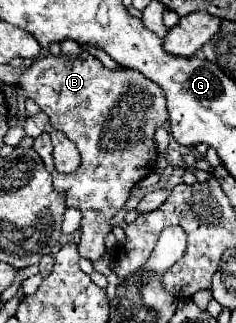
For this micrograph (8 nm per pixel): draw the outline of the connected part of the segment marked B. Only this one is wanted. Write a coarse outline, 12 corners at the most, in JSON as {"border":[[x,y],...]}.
{"border":[[89,53],[19,77],[81,153],[55,171],[83,213],[79,255],[107,255],[109,219],[157,163],[163,91]]}

